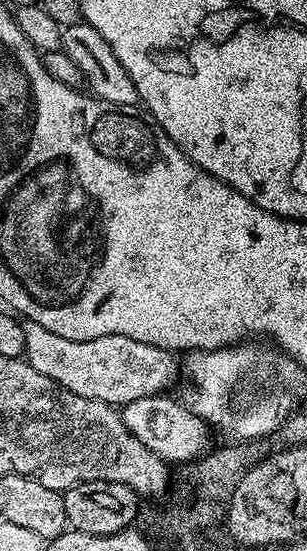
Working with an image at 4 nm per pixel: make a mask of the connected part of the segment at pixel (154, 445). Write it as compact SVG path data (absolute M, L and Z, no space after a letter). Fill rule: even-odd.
M154 394L141 400L133 400L122 406L121 413L127 431L137 440L141 440L141 444L145 444L149 452L161 456L169 464L190 464L208 449L208 431L204 423L196 418L186 405L178 406L171 396Z

